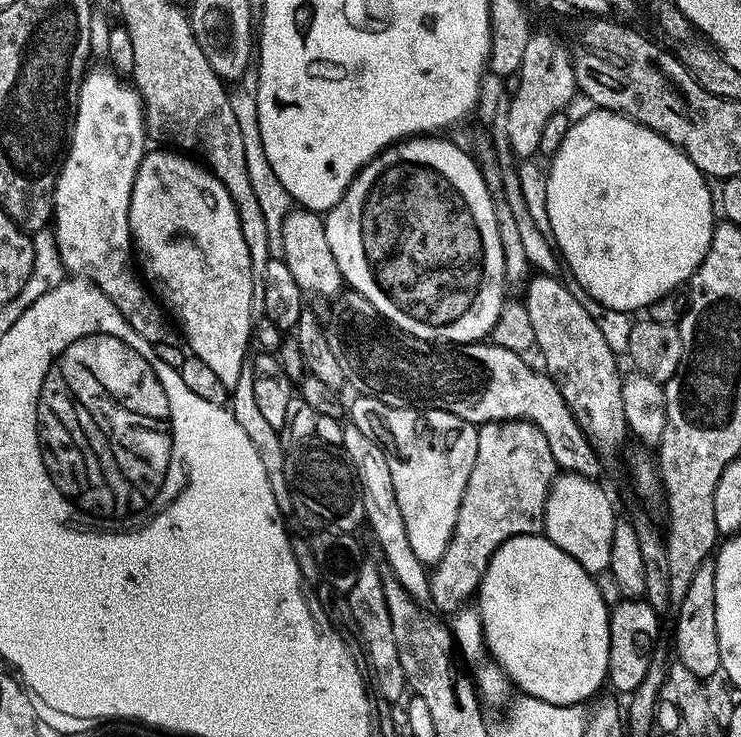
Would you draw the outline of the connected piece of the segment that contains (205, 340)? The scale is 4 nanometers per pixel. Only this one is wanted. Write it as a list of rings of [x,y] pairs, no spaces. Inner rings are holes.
[[[152,150],[145,155],[134,182],[130,202],[134,252],[151,291],[178,321],[183,339],[184,336],[188,339],[191,355],[206,362],[206,366],[218,374],[222,386],[231,390],[238,386],[246,371],[244,362],[248,358],[248,347],[254,344],[252,307],[258,304],[258,280],[252,274],[252,259],[242,235],[242,222],[234,198],[203,163],[176,150],[160,151],[164,152]]]

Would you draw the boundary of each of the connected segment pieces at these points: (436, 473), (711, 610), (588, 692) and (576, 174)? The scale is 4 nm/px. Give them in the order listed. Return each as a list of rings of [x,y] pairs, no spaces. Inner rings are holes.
[[[371,398],[360,400],[350,404],[351,423],[362,425],[364,433],[385,450],[396,447],[400,456],[389,455],[388,461],[410,546],[425,566],[438,565],[454,538],[458,510],[478,458],[480,428],[449,412],[395,408]]]
[[[715,559],[708,560],[698,570],[694,583],[686,593],[686,598],[679,603],[680,613],[676,616],[676,658],[678,663],[686,666],[686,669],[696,675],[703,682],[710,681],[711,676],[720,676],[722,672],[722,650],[718,646],[718,586],[716,585],[716,562]]]
[[[544,534],[519,536],[494,554],[478,593],[484,641],[492,659],[504,669],[509,681],[521,688],[525,697],[533,696],[556,707],[584,706],[600,687],[605,687],[610,666],[610,604],[604,601],[596,584],[578,561]]]
[[[592,110],[592,113],[590,113],[589,116],[582,117],[580,121],[577,119],[575,123],[573,123],[571,130],[569,130],[569,134],[566,136],[566,140],[562,142],[561,149],[551,157],[550,163],[552,163],[552,168],[550,167],[550,171],[547,173],[547,175],[549,182],[549,212],[551,225],[554,228],[554,244],[558,249],[559,255],[562,257],[563,263],[566,265],[567,271],[572,273],[577,282],[579,282],[582,287],[584,287],[585,290],[589,292],[591,298],[597,299],[603,307],[609,308],[610,310],[640,314],[640,311],[643,313],[645,310],[651,308],[652,305],[658,303],[658,301],[664,296],[669,295],[674,291],[683,289],[685,285],[691,281],[692,277],[695,276],[698,269],[700,269],[702,266],[702,262],[706,258],[706,254],[712,245],[712,233],[715,232],[718,227],[718,219],[716,220],[716,212],[718,216],[718,208],[717,205],[716,208],[714,205],[712,205],[711,186],[713,187],[713,185],[710,183],[709,177],[700,172],[698,170],[698,166],[694,166],[694,162],[690,162],[690,158],[688,155],[686,155],[686,153],[683,152],[681,148],[675,148],[673,144],[666,142],[666,138],[662,138],[658,134],[654,134],[654,130],[650,130],[646,126],[642,126],[633,120],[627,120],[624,116],[619,116],[613,112],[606,112],[603,110]]]

